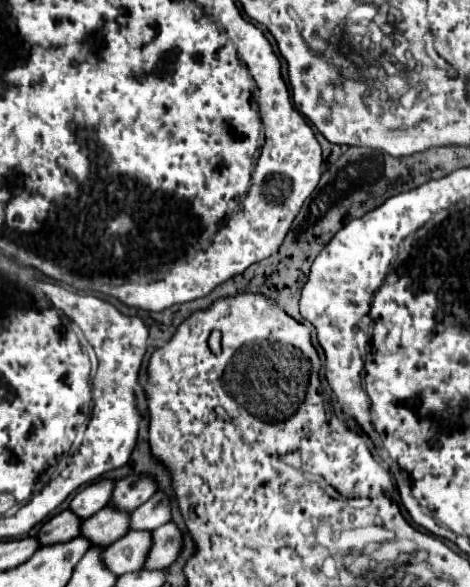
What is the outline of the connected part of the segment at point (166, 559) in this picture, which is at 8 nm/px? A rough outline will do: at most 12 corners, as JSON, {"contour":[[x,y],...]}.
{"contour":[[168,522],[152,532],[144,570],[166,570],[182,534]]}

